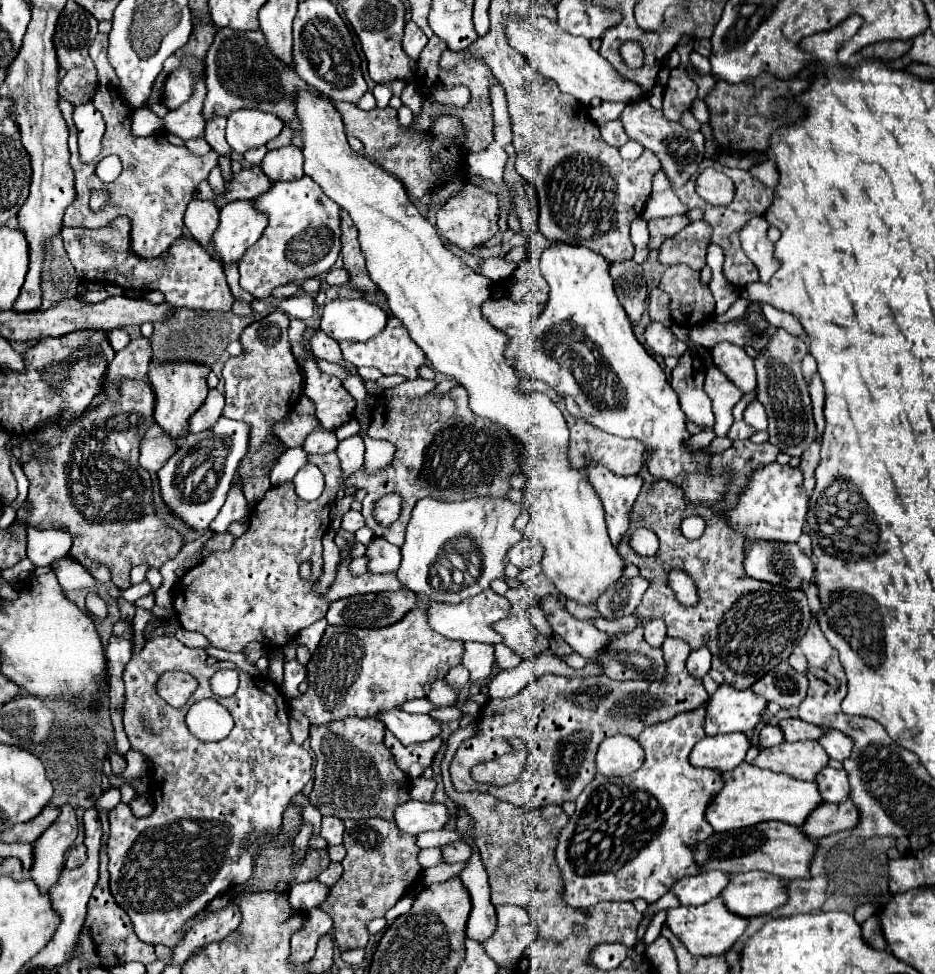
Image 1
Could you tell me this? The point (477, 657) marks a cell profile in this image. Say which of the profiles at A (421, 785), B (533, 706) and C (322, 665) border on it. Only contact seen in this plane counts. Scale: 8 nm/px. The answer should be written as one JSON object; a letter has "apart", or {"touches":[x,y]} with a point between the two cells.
{"A":"apart","B":"apart","C":{"touches":[462,653]}}

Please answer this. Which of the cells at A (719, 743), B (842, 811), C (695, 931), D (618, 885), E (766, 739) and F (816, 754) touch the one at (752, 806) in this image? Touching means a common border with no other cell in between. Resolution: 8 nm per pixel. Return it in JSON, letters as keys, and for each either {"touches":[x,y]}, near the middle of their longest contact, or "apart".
{"A":{"touches":[733,768]},"B":{"touches":[810,811]},"C":"apart","D":{"touches":[708,803]},"E":"apart","F":{"touches":[781,773]}}

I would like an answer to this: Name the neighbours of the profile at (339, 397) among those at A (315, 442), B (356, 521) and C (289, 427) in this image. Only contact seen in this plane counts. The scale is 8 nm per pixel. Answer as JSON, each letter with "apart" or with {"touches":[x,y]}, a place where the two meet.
{"A":{"touches":[327,429]},"B":"apart","C":{"touches":[318,420]}}

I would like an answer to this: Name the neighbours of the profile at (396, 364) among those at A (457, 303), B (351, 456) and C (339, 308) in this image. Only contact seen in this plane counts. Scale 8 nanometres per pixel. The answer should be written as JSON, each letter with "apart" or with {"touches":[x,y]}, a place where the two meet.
{"A":{"touches":[410,335]},"B":"apart","C":{"touches":[369,338]}}

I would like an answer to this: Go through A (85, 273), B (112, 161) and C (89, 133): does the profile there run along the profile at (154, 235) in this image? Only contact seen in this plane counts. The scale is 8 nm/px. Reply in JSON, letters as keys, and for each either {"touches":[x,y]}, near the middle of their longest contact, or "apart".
{"A":{"touches":[129,236]},"B":{"touches":[104,157]},"C":{"touches":[76,133]}}

